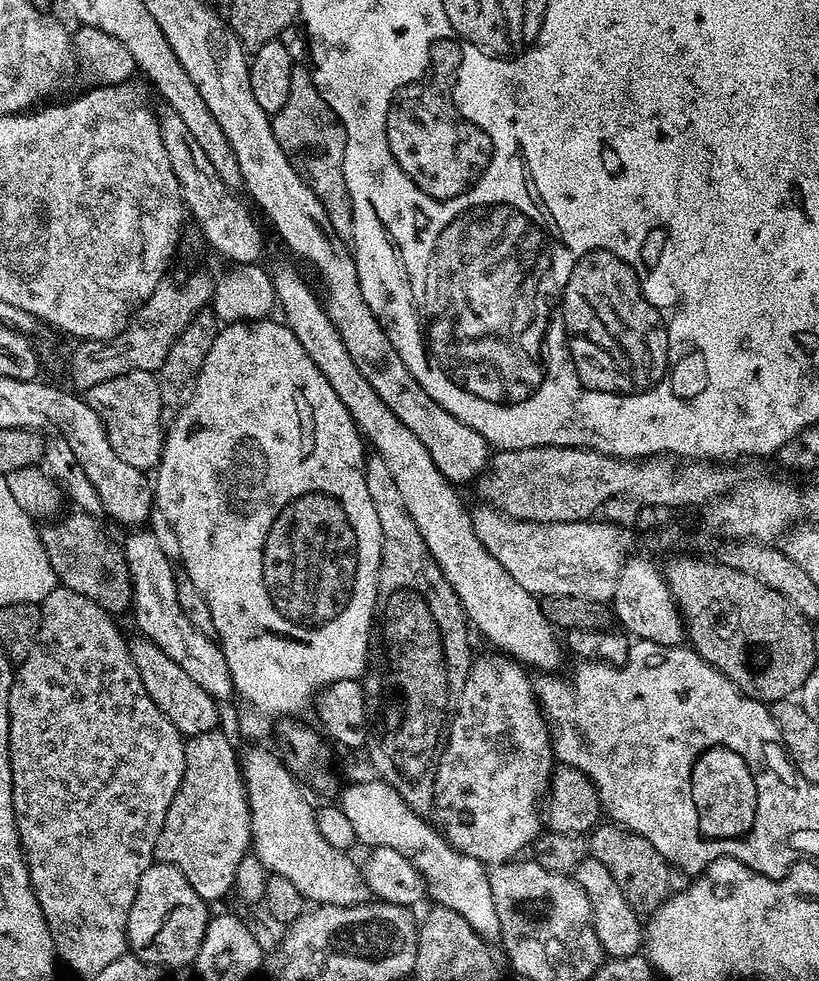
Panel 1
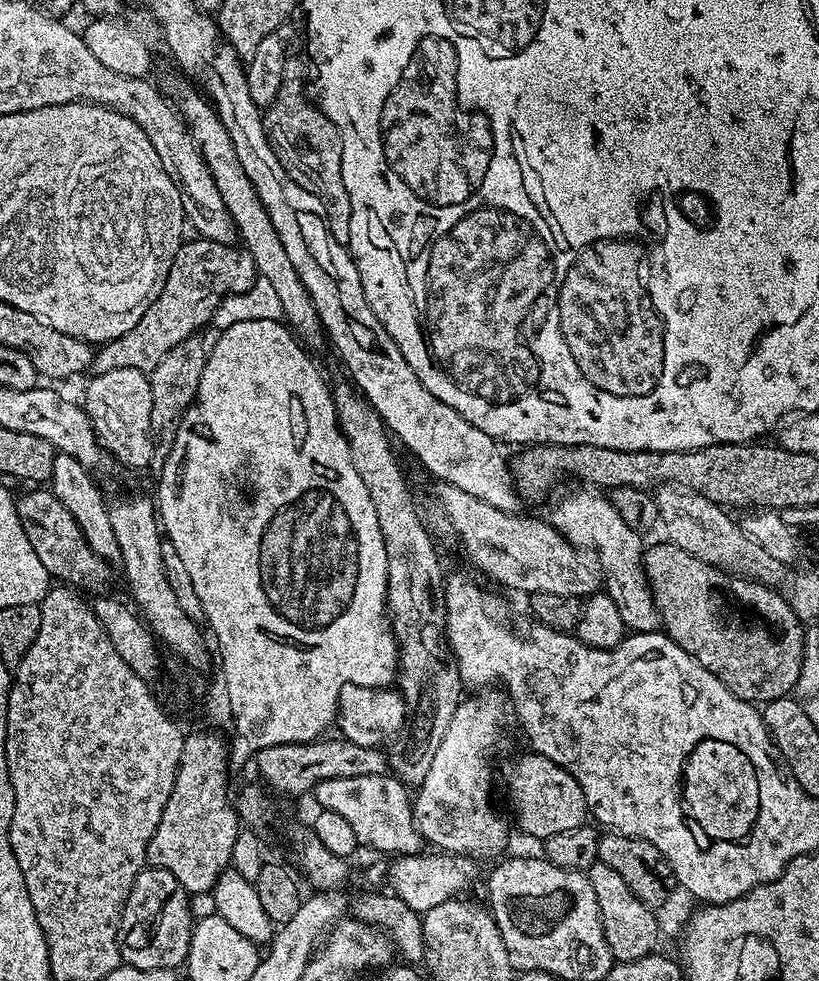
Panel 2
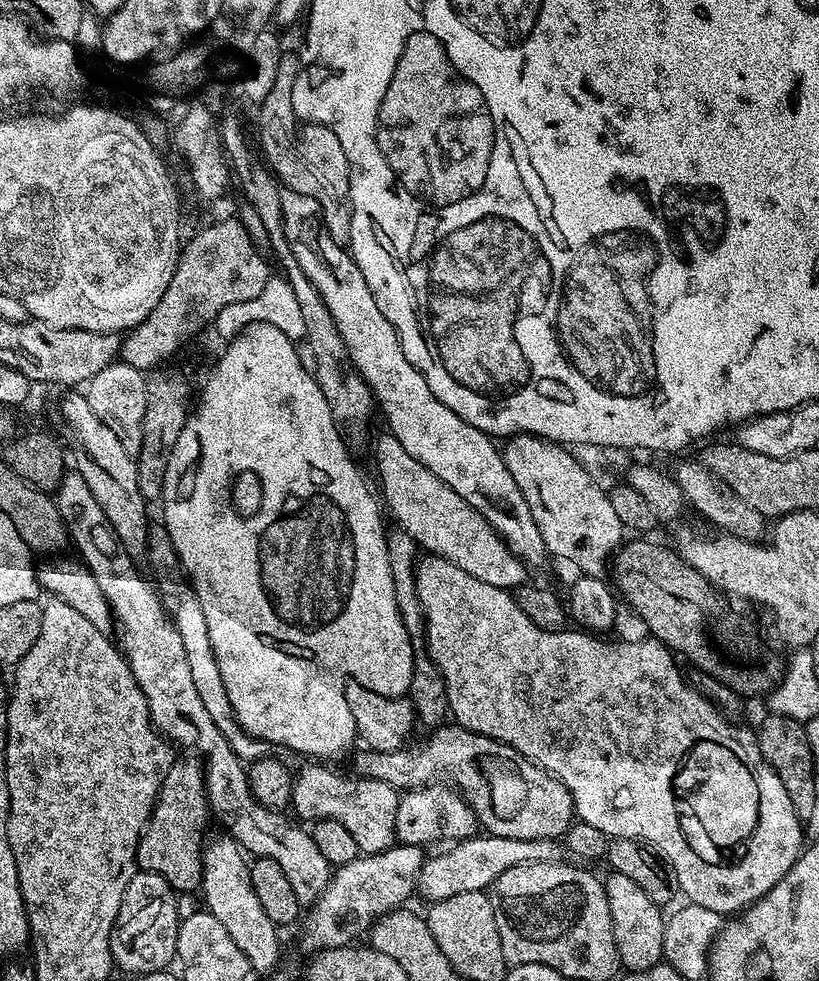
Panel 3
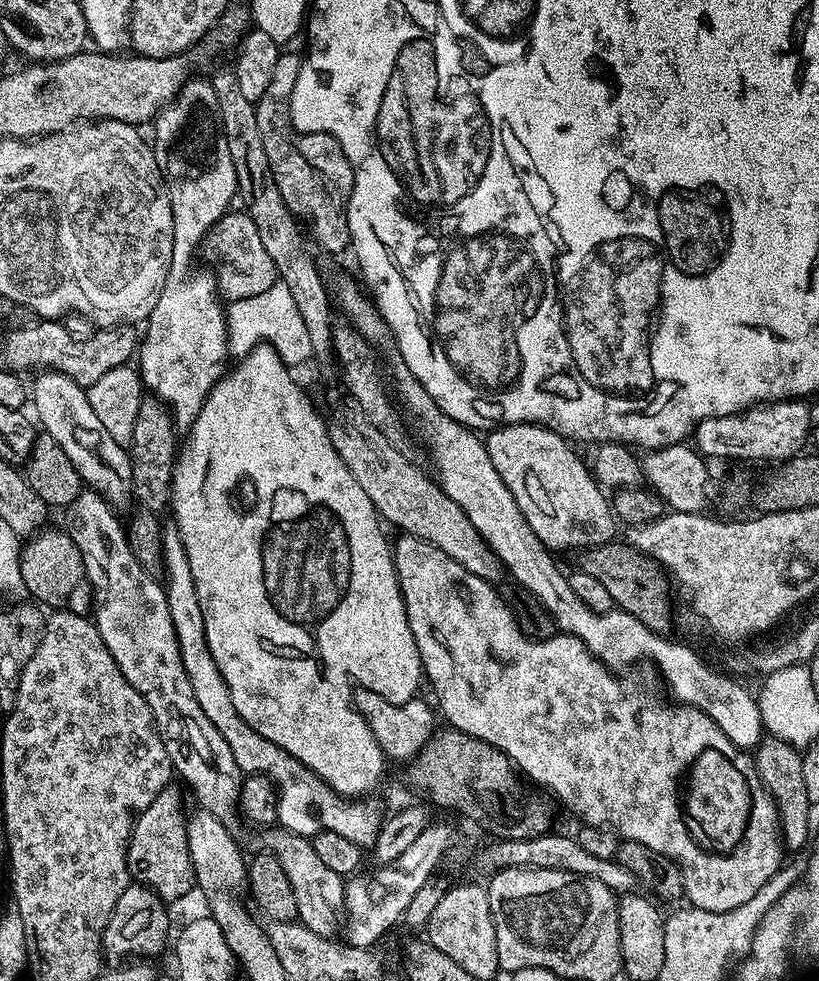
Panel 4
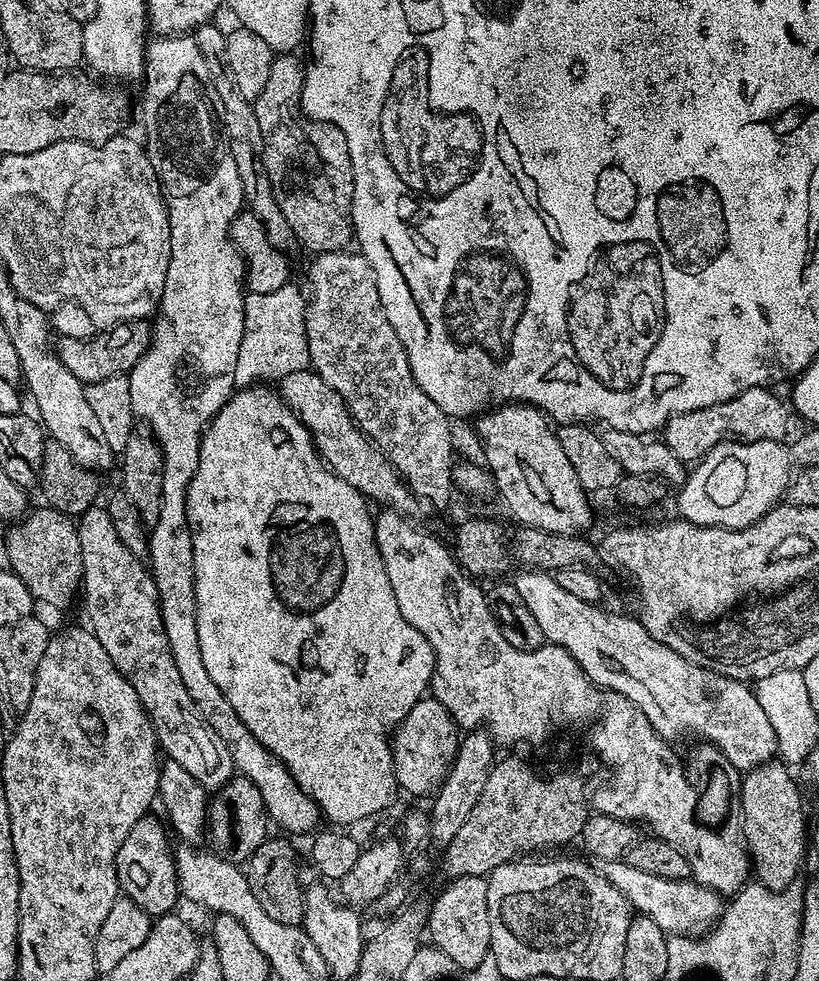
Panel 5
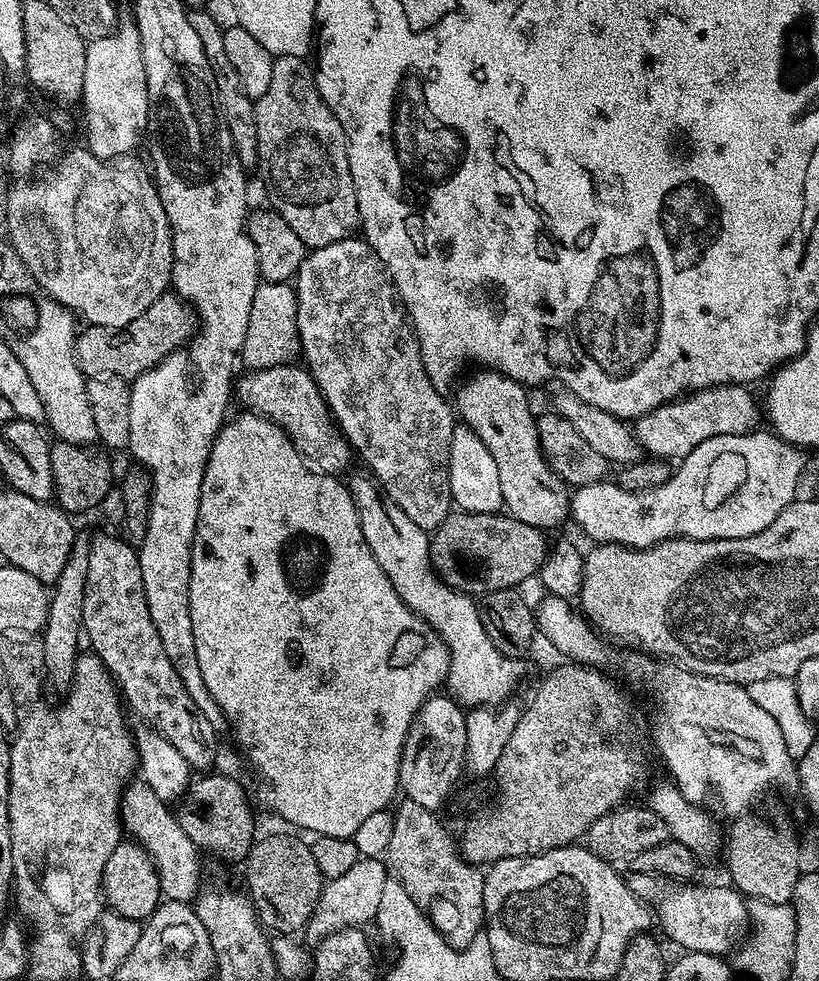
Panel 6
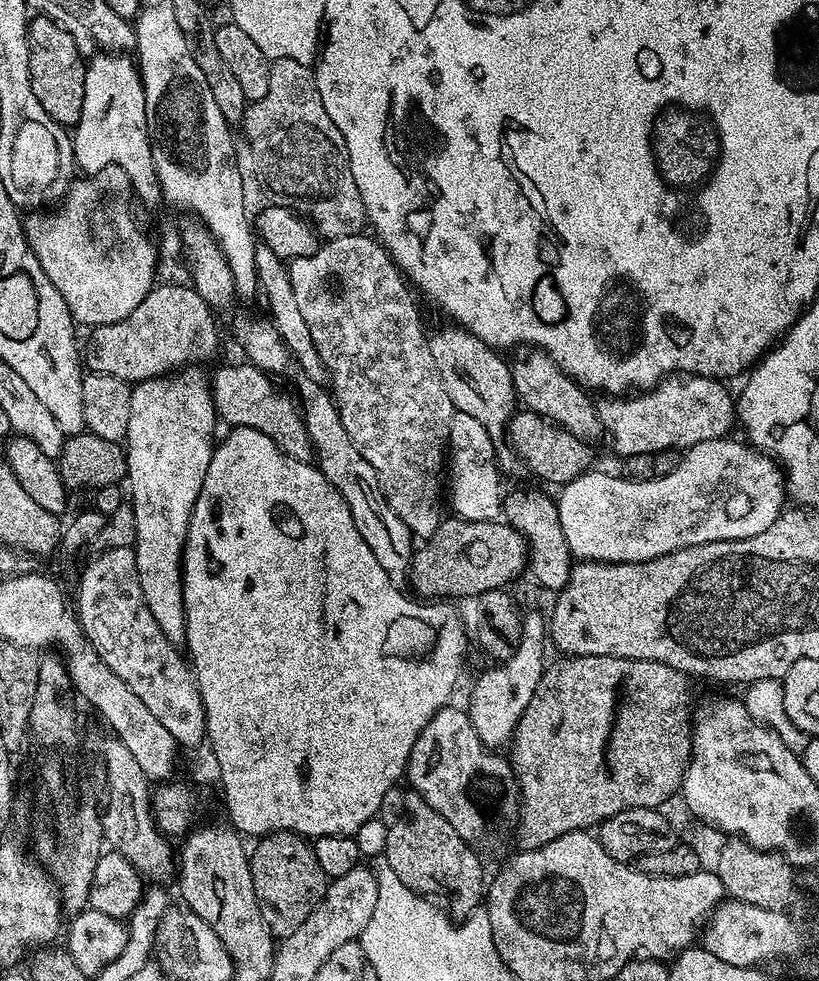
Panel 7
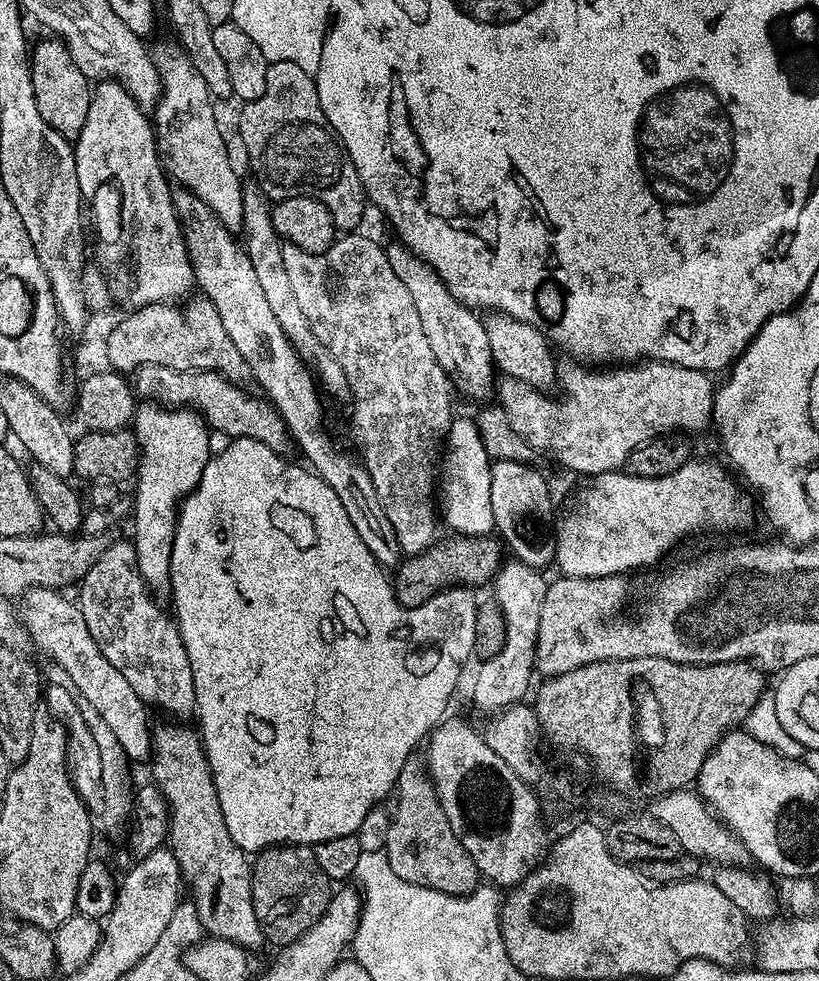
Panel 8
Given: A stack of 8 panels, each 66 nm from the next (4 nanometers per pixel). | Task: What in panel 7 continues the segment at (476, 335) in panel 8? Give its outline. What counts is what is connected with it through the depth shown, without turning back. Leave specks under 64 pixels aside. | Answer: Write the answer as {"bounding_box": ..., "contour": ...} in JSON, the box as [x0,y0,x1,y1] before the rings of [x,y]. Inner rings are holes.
{"bounding_box":[428,326,518,441],"contour":[[[459,326],[448,327],[452,328],[440,328],[436,333],[433,331],[429,335],[428,345],[430,354],[434,354],[442,386],[446,394],[450,394],[453,409],[478,418],[478,422],[486,426],[486,434],[490,434],[492,440],[503,441],[508,423],[518,408],[518,397],[509,361],[504,361],[499,351],[470,334],[468,329]]]}

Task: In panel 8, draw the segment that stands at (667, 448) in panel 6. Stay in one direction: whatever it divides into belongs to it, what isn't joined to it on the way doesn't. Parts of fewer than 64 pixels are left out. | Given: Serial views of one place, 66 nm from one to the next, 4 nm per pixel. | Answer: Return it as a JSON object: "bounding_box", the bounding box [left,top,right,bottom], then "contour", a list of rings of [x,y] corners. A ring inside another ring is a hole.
{"bounding_box":[498,360,714,478],"contour":[[[644,360],[628,362],[623,366],[608,366],[605,372],[591,372],[591,367],[580,362],[561,363],[558,384],[564,387],[560,397],[544,396],[543,391],[530,387],[526,382],[507,378],[498,384],[498,404],[503,408],[510,426],[537,452],[549,452],[558,463],[572,472],[581,472],[584,478],[623,469],[626,458],[656,436],[693,434],[713,423],[712,401],[714,383],[707,371],[687,368],[675,362]]]}

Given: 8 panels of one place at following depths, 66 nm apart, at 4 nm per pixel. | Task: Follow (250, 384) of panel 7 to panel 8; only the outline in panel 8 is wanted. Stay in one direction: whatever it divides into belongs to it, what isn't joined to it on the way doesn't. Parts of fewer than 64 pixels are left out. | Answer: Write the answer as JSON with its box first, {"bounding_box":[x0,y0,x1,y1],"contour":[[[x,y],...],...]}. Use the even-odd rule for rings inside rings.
{"bounding_box":[134,364,294,453],"contour":[[[147,364],[137,368],[134,373],[134,392],[137,397],[165,406],[191,406],[203,416],[209,429],[224,432],[230,438],[254,438],[270,446],[270,450],[287,453],[287,448],[291,449],[294,441],[284,419],[271,402],[259,395],[251,396],[246,389],[247,387],[235,384],[218,372],[179,372],[166,366]]]}

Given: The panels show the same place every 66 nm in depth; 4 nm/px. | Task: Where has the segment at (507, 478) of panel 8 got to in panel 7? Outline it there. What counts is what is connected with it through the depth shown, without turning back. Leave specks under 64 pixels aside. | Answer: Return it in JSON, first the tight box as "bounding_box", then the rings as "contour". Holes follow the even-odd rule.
{"bounding_box":[502,488,574,594],"contour":[[[520,488],[503,497],[502,516],[513,528],[523,532],[528,541],[528,568],[533,578],[552,594],[564,588],[572,573],[574,557],[570,546],[566,546],[566,534],[562,534],[556,500],[536,488]]]}

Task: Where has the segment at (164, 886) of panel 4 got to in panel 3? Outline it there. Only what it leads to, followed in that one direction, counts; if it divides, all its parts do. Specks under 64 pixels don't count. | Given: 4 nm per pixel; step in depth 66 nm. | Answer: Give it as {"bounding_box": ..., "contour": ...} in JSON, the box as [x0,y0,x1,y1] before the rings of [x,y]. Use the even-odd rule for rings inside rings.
{"bounding_box":[136,758,210,894],"contour":[[[180,758],[173,759],[170,770],[166,774],[166,778],[160,787],[160,799],[157,800],[155,808],[152,810],[152,817],[148,820],[148,825],[144,828],[144,832],[140,836],[138,842],[138,850],[136,851],[136,866],[139,871],[153,872],[162,878],[166,878],[166,882],[170,882],[170,886],[175,888],[177,893],[184,894],[184,892],[192,892],[201,887],[204,878],[204,849],[206,847],[206,835],[204,831],[208,828],[208,818],[210,820],[210,809],[208,807],[208,792],[204,789],[204,765],[199,759],[196,760],[180,760]]]}

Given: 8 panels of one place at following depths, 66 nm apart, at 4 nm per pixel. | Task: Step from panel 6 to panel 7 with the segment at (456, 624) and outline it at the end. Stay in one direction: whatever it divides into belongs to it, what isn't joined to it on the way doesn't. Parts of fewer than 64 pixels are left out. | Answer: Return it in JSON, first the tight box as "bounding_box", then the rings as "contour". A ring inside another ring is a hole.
{"bounding_box":[296,376,412,585],"contour":[[[308,376],[298,377],[296,388],[300,391],[298,400],[302,405],[304,425],[312,440],[314,460],[320,473],[330,482],[330,486],[334,486],[334,490],[338,490],[338,494],[342,494],[346,506],[350,506],[354,526],[358,526],[362,542],[370,546],[374,558],[378,558],[378,563],[382,565],[382,570],[386,570],[393,584],[403,585],[408,579],[408,567],[412,565],[412,531],[406,526],[406,522],[402,522],[402,518],[394,514],[394,510],[390,510],[378,486],[378,474],[374,474],[374,466],[370,466],[370,462],[366,462],[366,458],[358,454],[354,442],[350,442],[350,434],[346,434],[346,426],[342,426],[342,418],[338,414],[331,391],[327,387],[319,388]]]}

